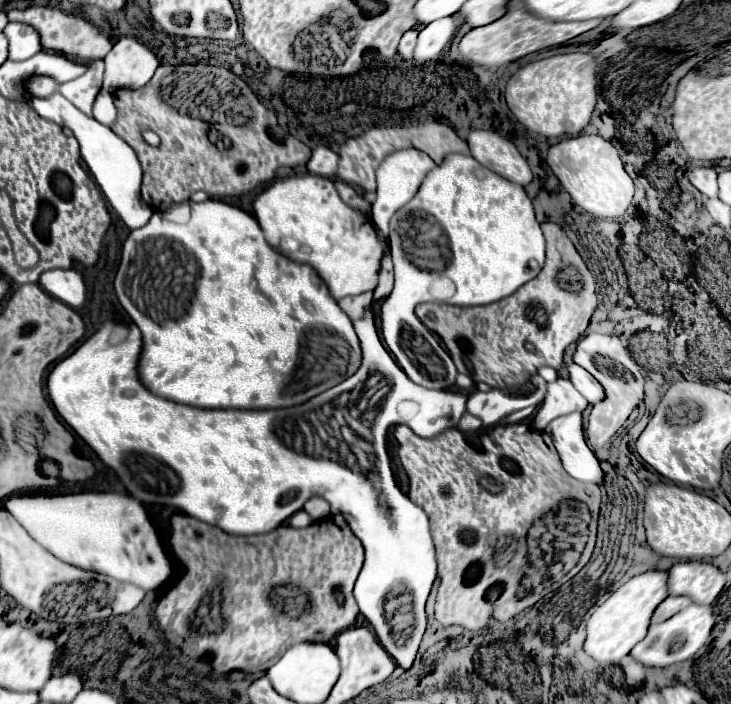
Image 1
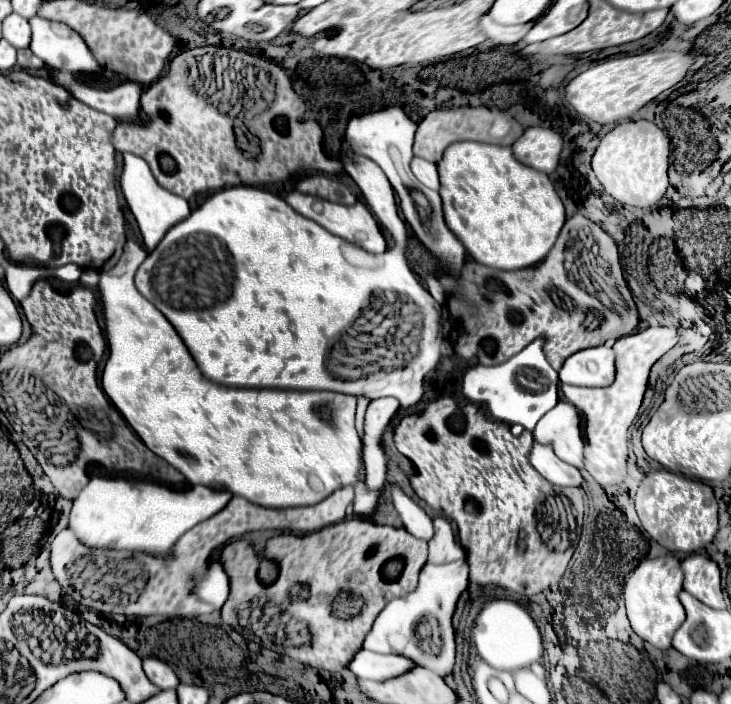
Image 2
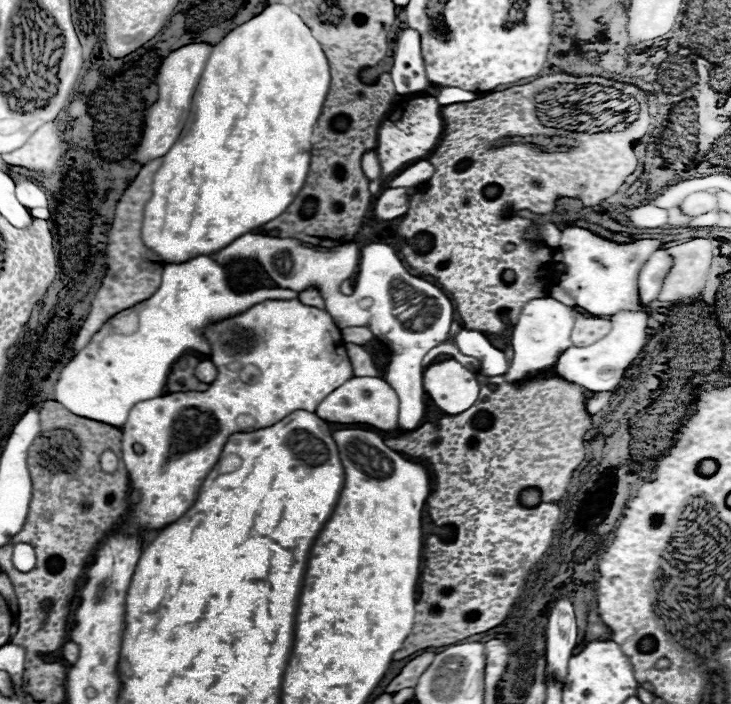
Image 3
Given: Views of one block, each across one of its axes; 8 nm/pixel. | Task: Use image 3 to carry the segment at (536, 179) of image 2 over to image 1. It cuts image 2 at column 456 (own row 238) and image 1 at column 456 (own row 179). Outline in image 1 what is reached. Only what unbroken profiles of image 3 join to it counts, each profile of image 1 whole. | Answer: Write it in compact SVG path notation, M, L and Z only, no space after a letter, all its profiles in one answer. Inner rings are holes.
M450 154L440 166L430 170L416 192L416 196L400 208L390 220L388 244L394 262L394 290L382 304L382 340L398 366L410 376L412 382L424 388L448 390L454 388L458 370L450 354L440 346L414 314L414 306L420 302L444 302L452 306L484 306L498 302L514 294L520 286L536 278L544 264L544 236L540 224L534 218L532 200L522 186L512 184L498 174L476 164L472 156ZM438 260L438 262L436 262ZM442 262L442 264L440 264ZM434 266L442 266L438 272ZM452 284L452 286L448 286ZM418 335L423 338L418 338Z

